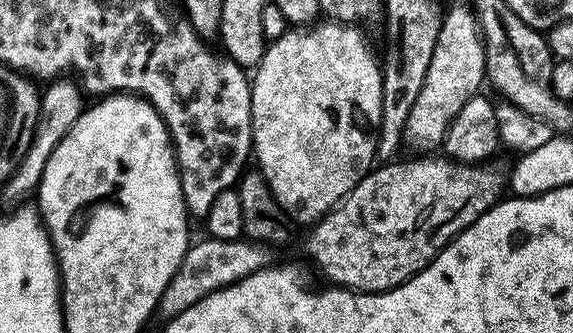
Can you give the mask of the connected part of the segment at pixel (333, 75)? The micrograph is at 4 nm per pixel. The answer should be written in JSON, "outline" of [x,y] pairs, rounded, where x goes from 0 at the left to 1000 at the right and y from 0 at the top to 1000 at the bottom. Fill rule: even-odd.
{"outline":[[[572,60],[567,78],[553,75],[550,84],[510,84],[490,114],[480,117],[462,147],[454,195],[445,201],[443,231],[438,237],[440,261],[440,450],[443,453],[443,486],[449,486],[452,520],[459,523],[468,544],[471,577],[485,601],[485,613],[503,640],[511,670],[539,667],[550,673],[569,643],[578,643],[614,574],[635,526],[651,508],[649,471],[656,462],[660,417],[663,408],[663,351],[667,348],[667,276],[670,273],[670,240],[667,231],[667,198],[649,177],[642,138],[620,102],[616,81],[595,72],[585,60]]]}

